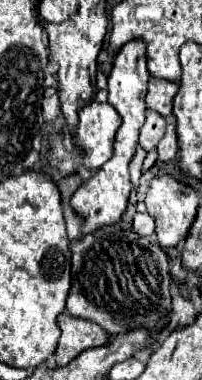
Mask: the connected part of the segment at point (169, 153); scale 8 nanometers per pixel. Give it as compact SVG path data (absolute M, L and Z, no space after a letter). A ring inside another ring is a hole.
M169 124L169 126L167 126L167 132L165 132L161 144L157 144L157 150L159 150L159 160L157 160L157 162L171 162L171 160L177 156L179 146L177 146L175 124Z

